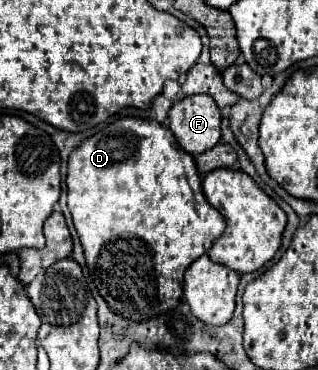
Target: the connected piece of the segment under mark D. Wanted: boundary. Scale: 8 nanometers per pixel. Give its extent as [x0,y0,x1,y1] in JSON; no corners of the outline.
[67,117,227,321]

